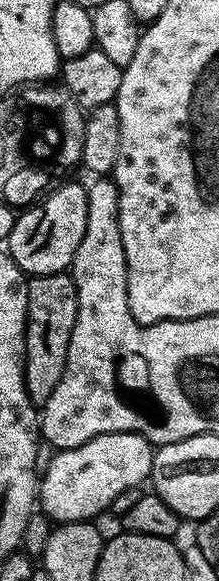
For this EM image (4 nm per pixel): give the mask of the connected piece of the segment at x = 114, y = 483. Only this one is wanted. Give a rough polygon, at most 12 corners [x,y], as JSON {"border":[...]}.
{"border":[[108,431],[39,479],[54,524],[84,523],[153,473],[155,447]]}

